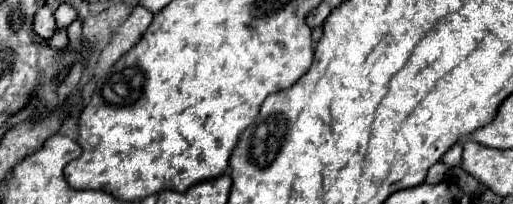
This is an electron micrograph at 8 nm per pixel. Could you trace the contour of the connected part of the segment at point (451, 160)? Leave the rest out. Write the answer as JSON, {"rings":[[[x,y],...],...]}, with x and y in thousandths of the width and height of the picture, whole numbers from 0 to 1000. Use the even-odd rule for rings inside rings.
{"rings":[[[899,696],[883,711],[862,770],[862,789],[873,819],[885,819],[897,804],[899,760],[903,740],[903,706]]]}

